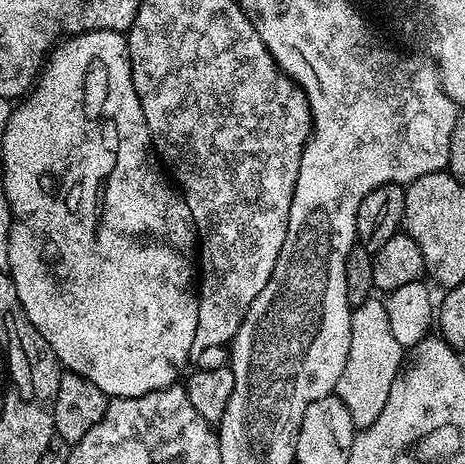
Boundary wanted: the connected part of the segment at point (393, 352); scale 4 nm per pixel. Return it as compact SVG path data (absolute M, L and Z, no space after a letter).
M371 298L353 309L350 313L348 362L344 362L344 374L340 374L336 394L344 406L348 406L355 429L372 426L372 422L380 418L380 410L384 410L384 402L388 402L388 390L392 390L392 382L403 363L404 349L392 334L385 303L381 299Z

